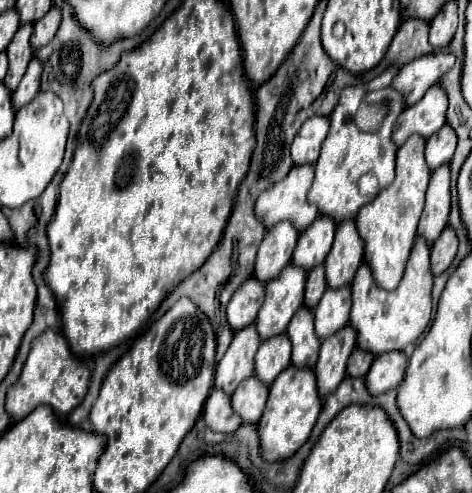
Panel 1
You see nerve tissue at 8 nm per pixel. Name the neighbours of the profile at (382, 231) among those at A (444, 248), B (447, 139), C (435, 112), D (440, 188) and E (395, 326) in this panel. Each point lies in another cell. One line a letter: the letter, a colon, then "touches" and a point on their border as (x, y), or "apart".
A: apart
B: touches (424, 157)
C: touches (412, 134)
D: touches (424, 205)
E: touches (402, 274)

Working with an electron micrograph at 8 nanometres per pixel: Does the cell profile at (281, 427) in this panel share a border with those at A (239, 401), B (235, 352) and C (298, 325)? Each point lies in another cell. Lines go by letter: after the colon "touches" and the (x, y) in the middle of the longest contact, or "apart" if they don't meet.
A: touches (264, 406)
B: apart
C: touches (301, 367)

